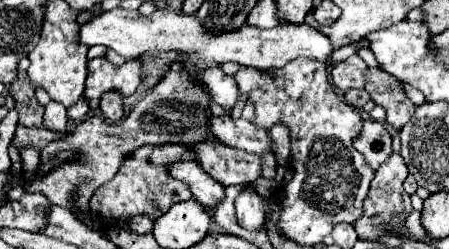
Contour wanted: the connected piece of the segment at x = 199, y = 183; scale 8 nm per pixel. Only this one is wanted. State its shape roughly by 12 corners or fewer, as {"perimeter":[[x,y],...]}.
{"perimeter":[[172,162],[168,174],[202,206],[216,206],[224,186],[196,162]]}

